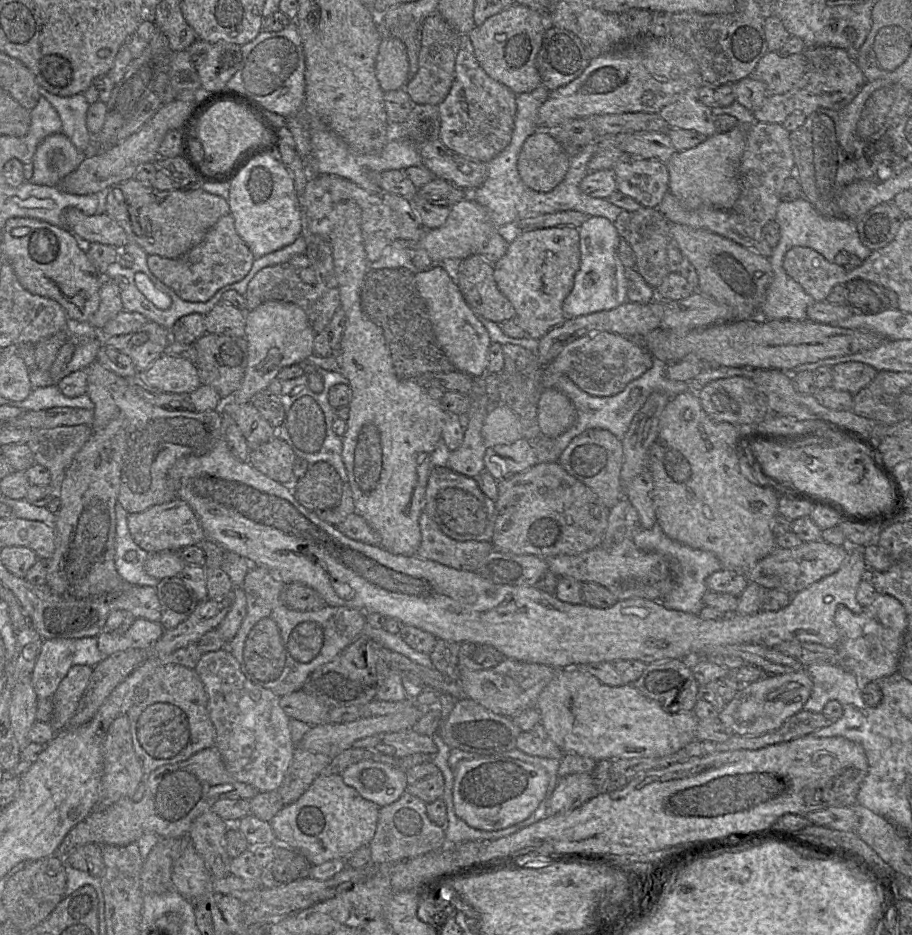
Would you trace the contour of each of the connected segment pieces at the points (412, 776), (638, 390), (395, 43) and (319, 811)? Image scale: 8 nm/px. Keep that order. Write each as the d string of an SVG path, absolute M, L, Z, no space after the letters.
M433 763L413 766L406 771L406 792L429 804L442 798L444 778L440 769Z
M654 358L653 365L648 371L630 382L622 392L608 397L592 396L581 390L568 376L561 376L557 381L556 389L560 390L572 401L576 408L577 419L569 430L555 438L557 447L560 450L564 450L574 437L588 429L608 430L622 441L635 415L653 392L663 392L672 398L680 393L691 390L691 383L670 380L667 377L667 365L664 361Z
M393 36L382 37L375 60L375 76L380 88L387 92L405 87L408 67L403 42Z
M320 774L295 802L285 805L269 822L278 844L301 852L312 865L330 860L344 860L362 846L369 846L375 835L379 809L376 804L364 799L354 788L343 781L341 774Z

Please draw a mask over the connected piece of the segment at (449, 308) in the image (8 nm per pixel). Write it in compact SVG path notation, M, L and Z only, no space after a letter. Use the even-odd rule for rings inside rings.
M440 266L415 275L417 290L424 300L437 342L456 370L471 377L487 372L488 352L492 343L487 329L463 298L458 286Z

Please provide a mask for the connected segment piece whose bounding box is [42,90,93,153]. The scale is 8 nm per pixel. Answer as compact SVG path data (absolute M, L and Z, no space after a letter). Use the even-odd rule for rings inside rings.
M43 90L42 97L57 111L62 122L62 133L80 153L85 152L93 137L86 126L86 113L90 104L84 94L61 97Z

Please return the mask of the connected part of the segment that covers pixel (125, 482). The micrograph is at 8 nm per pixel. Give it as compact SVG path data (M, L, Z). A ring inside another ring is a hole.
M97 361L86 371L86 394L94 405L92 431L103 429L115 418L125 419L125 452L117 502L128 514L133 514L173 501L177 495L168 478L169 469L179 458L202 456L213 448L221 437L220 409L203 412L165 409L139 397L130 388L127 378L107 370Z

